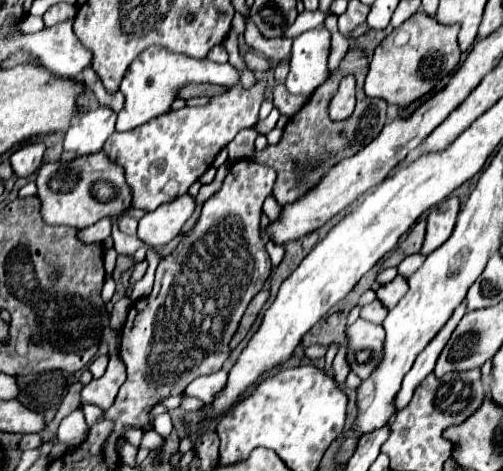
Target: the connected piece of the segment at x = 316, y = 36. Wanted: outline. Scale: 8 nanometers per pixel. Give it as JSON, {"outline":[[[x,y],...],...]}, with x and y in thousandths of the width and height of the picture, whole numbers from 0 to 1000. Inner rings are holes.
{"outline":[[[646,57],[606,66],[583,83],[579,146],[567,172],[575,197],[618,202],[654,163],[654,104],[658,70]]]}

